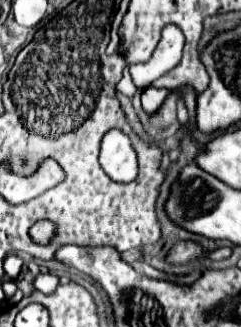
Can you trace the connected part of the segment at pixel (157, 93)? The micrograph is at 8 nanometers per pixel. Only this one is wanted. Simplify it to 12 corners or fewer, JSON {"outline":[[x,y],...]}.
{"outline":[[153,86],[141,92],[141,106],[155,114],[171,92]]}

